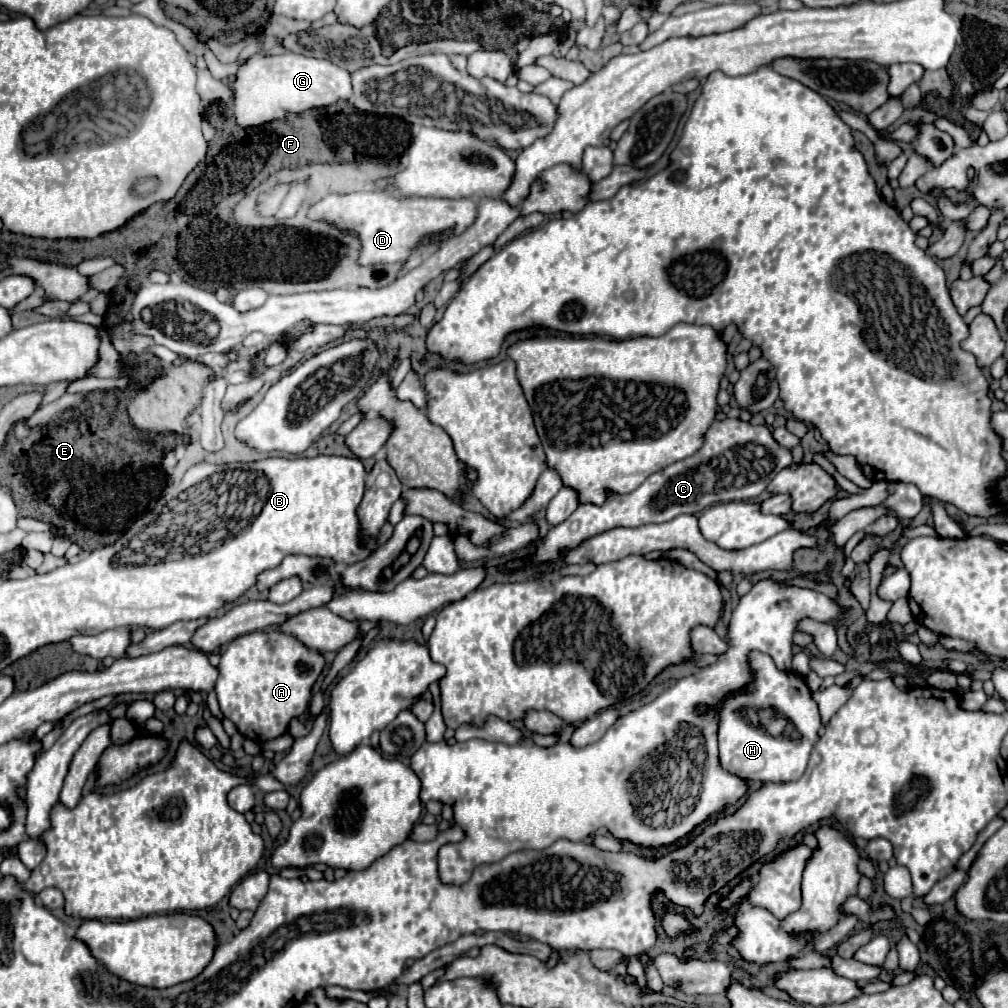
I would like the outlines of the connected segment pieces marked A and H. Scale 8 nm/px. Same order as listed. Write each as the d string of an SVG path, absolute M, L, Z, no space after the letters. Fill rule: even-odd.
M254 632L250 636L240 636L226 646L218 666L218 680L214 690L222 714L224 718L236 724L238 732L244 738L252 742L266 742L278 738L288 730L288 722L292 718L306 714L312 696L312 686L322 674L324 666L326 662L320 652L310 652L308 648L302 648L302 644L298 644L298 640L294 640L292 636L278 636L278 632Z
M764 652L748 654L748 670L752 682L746 684L738 692L730 692L724 696L718 708L718 752L720 766L742 778L742 780L760 780L760 782L790 782L798 780L808 764L814 740L820 732L820 712L818 704L812 698L812 692L798 672L778 670L774 660ZM742 708L772 708L782 714L792 728L784 728L780 736L772 736L770 732L752 726L746 720Z

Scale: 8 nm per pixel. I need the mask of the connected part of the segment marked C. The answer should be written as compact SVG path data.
M738 418L712 422L704 434L702 448L694 456L648 476L636 490L628 494L608 492L604 504L600 506L588 502L580 504L568 520L556 524L544 536L544 540L534 550L534 560L558 560L562 558L562 550L574 548L586 538L618 526L662 524L680 514L702 512L716 502L752 500L762 494L770 480L792 462L792 452L774 440L768 426L752 426L750 422L742 422Z

